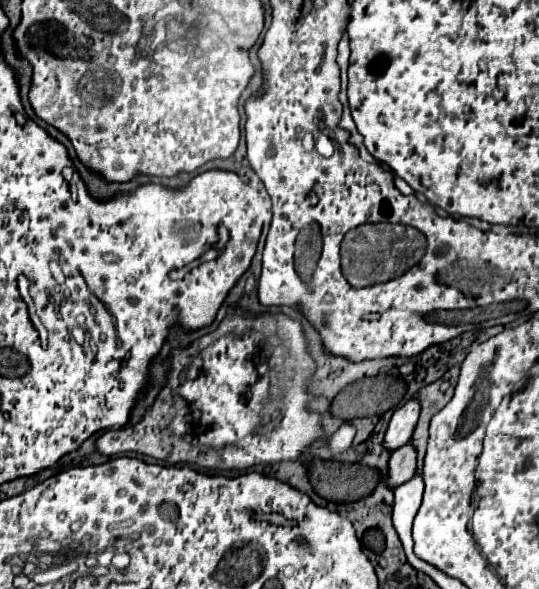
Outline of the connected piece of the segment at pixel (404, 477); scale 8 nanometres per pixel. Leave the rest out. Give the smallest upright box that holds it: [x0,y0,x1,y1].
[389,442,417,488]

